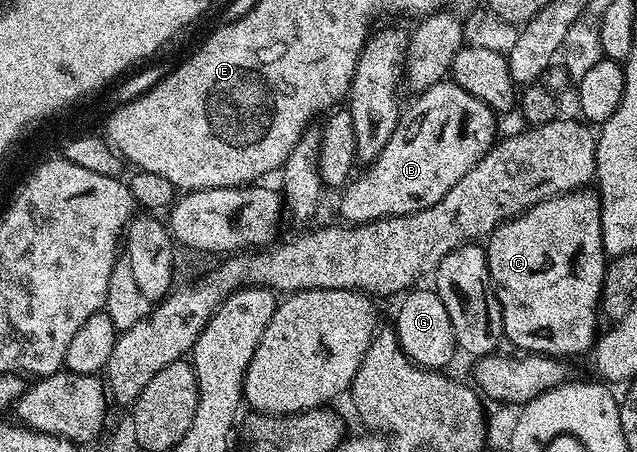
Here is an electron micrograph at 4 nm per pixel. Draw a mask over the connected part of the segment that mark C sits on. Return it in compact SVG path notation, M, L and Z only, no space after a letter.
M593 189L580 191L568 191L562 195L551 197L547 201L539 201L531 209L522 211L514 219L509 219L499 226L487 237L485 256L489 266L489 282L493 285L493 291L503 313L503 325L505 326L504 338L514 343L516 350L521 353L536 353L538 355L552 355L554 357L566 357L565 355L581 355L590 350L599 338L597 331L597 319L599 320L599 308L601 306L601 290L605 280L605 268L607 256L603 245L603 225L601 224L601 196Z

